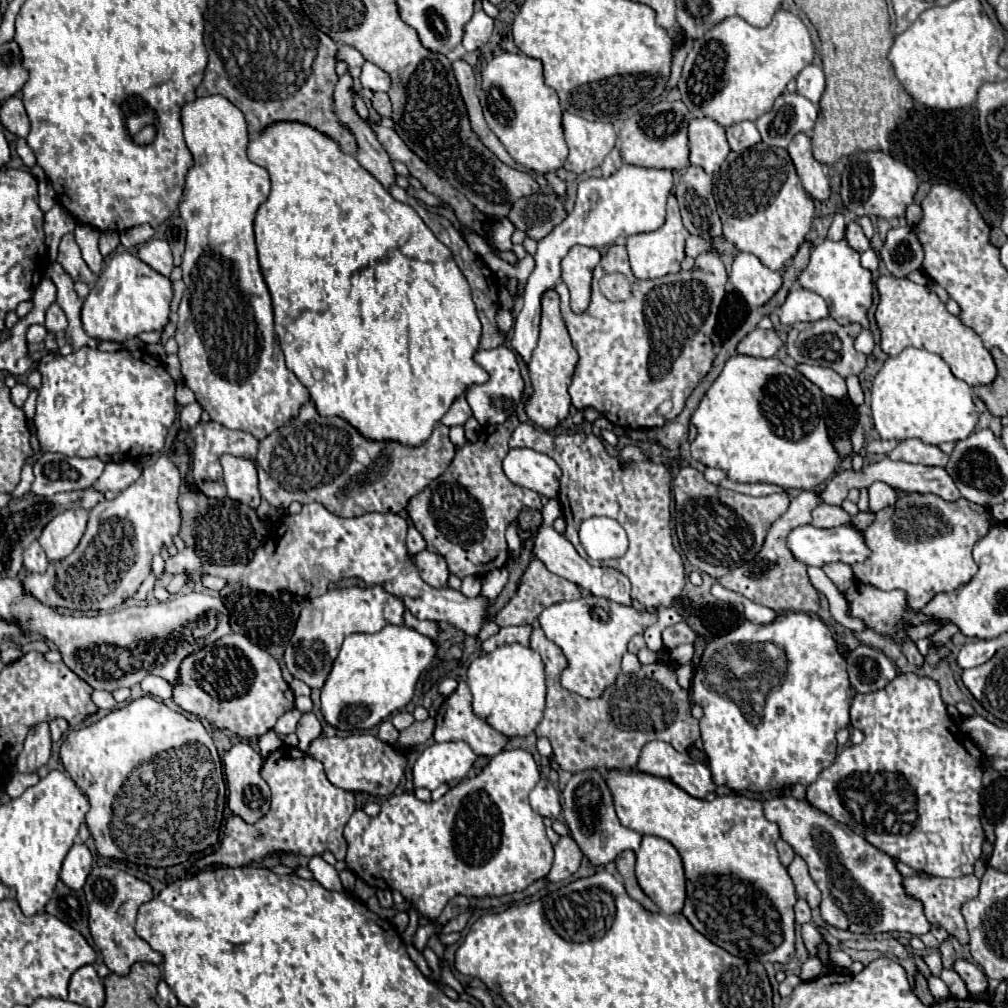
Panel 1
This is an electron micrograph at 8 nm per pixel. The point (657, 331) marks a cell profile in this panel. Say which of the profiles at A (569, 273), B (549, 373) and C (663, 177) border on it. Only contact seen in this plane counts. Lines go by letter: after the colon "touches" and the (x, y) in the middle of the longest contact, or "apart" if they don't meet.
A: touches (590, 290)
B: touches (571, 343)
C: touches (614, 242)

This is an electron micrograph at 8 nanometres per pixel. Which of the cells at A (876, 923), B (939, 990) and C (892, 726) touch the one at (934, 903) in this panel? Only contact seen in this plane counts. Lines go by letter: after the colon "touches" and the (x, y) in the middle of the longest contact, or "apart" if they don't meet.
A: touches (918, 900)
B: apart
C: touches (953, 877)

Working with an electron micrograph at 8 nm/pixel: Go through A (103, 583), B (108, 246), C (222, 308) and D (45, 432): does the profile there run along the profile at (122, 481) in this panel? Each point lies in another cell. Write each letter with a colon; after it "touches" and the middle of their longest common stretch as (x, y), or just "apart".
A: touches (133, 482)
B: apart
C: apart
D: touches (122, 460)

